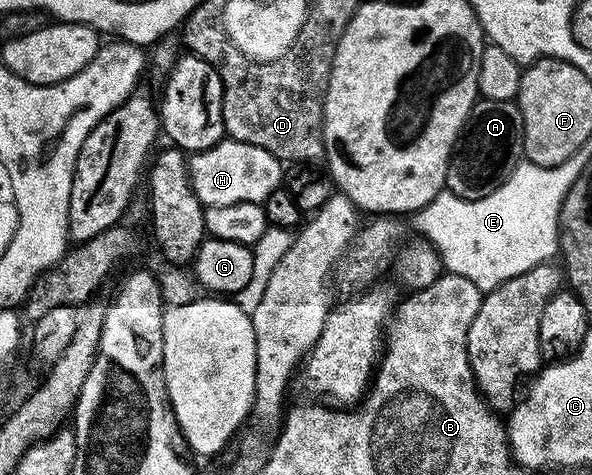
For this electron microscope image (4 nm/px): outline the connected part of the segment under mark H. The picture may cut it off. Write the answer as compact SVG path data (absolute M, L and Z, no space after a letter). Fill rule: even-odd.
M221 140L203 152L192 153L188 161L192 195L197 196L196 203L205 208L235 206L239 203L264 205L268 196L283 184L282 161L267 154L267 150L259 150L259 146L238 140Z

